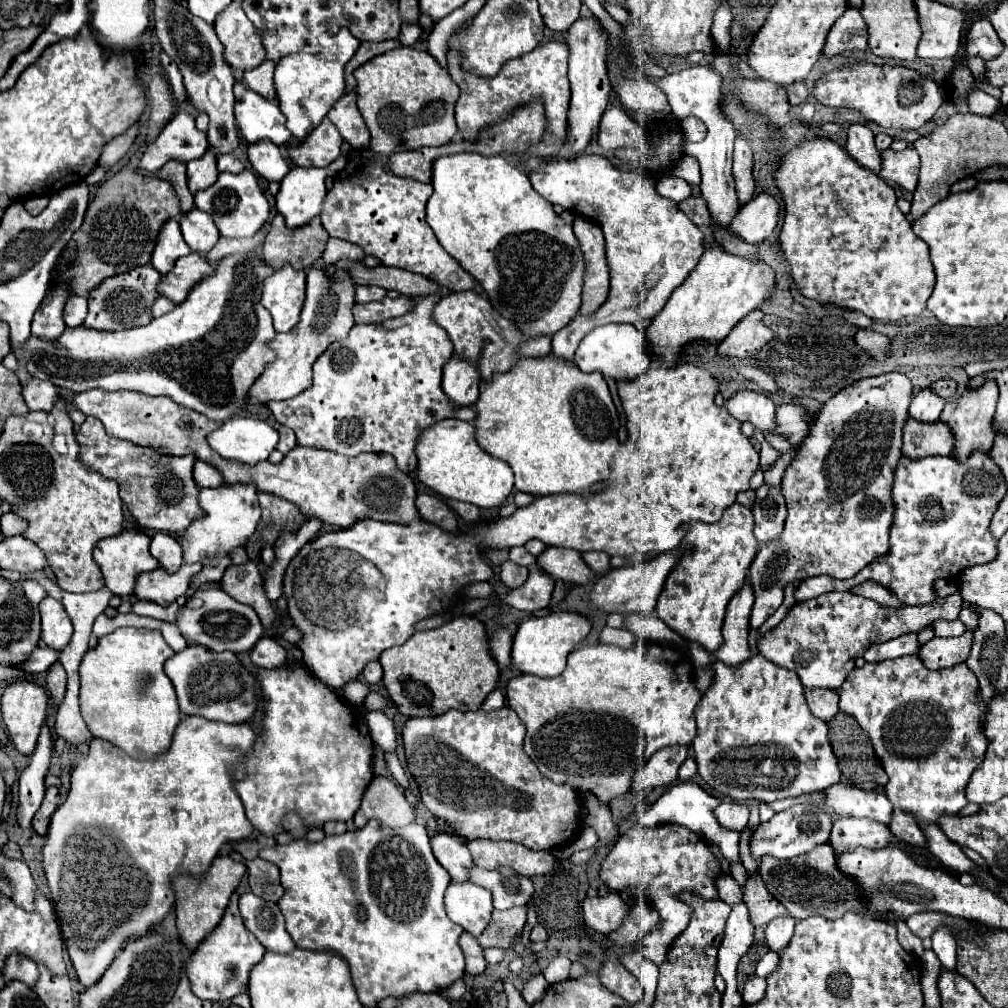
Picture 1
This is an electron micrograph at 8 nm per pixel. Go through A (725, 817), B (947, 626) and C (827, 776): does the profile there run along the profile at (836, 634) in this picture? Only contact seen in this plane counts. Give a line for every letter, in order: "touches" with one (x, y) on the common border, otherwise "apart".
A: apart
B: touches (943, 619)
C: touches (784, 667)

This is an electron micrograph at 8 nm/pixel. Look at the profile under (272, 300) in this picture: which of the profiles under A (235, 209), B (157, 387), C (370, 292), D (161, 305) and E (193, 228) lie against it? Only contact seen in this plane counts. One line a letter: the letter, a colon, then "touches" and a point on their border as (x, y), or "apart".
A: apart
B: touches (265, 307)
C: apart
D: apart
E: apart

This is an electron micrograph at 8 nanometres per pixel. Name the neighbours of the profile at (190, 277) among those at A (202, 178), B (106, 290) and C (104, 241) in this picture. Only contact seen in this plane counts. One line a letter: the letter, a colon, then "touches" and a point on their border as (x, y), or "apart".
A: apart
B: touches (157, 284)
C: apart

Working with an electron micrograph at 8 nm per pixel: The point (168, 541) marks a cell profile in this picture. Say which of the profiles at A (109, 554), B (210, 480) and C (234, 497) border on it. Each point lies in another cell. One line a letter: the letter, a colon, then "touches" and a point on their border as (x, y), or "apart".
A: touches (153, 555)
B: apart
C: touches (182, 552)

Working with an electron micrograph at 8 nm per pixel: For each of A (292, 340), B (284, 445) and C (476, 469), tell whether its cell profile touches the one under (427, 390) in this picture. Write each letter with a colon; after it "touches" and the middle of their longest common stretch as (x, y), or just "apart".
A: touches (312, 371)
B: touches (293, 432)
C: touches (431, 425)

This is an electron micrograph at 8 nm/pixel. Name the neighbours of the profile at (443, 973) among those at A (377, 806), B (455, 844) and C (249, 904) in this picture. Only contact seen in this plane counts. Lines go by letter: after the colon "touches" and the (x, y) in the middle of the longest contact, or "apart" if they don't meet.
A: touches (387, 825)
B: touches (439, 861)
C: touches (285, 924)

